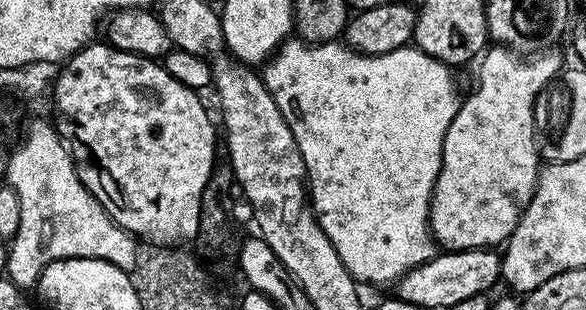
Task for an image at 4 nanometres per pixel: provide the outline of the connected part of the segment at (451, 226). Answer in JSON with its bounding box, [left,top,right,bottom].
[429,47,562,250]

